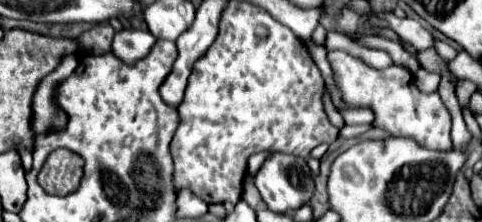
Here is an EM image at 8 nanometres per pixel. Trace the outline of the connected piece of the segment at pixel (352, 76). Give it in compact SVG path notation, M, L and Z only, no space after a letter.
M333 50L329 52L329 62L335 72L335 82L343 92L343 100L351 106L367 106L375 112L375 126L387 130L391 136L405 136L429 146L431 150L447 150L451 148L451 114L441 102L439 94L423 94L415 82L413 74L401 66L389 66L385 70L373 70L363 66L361 60Z

